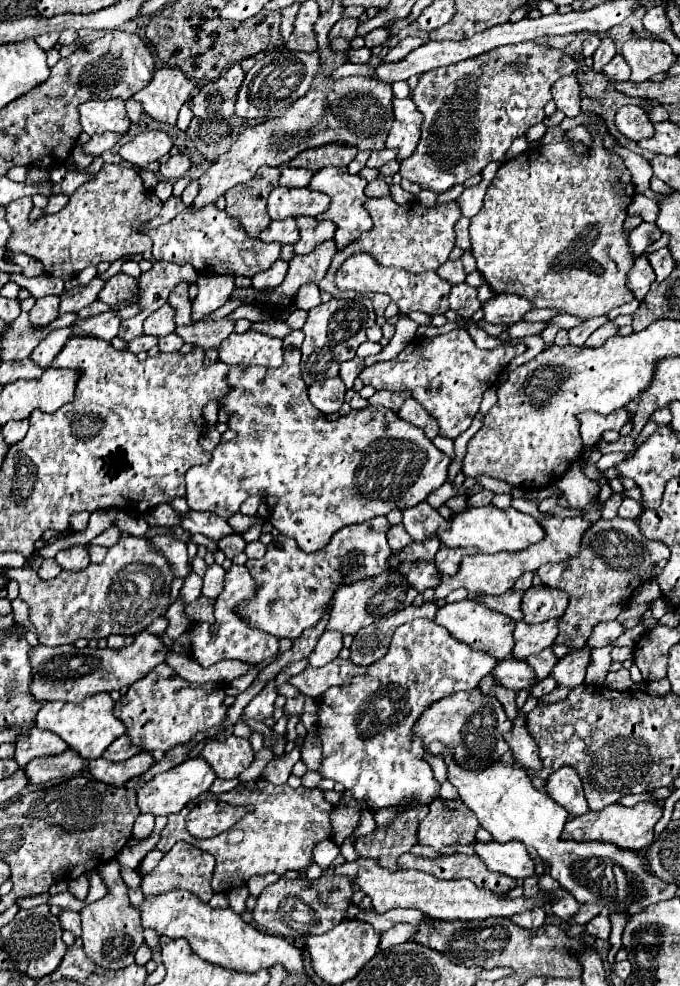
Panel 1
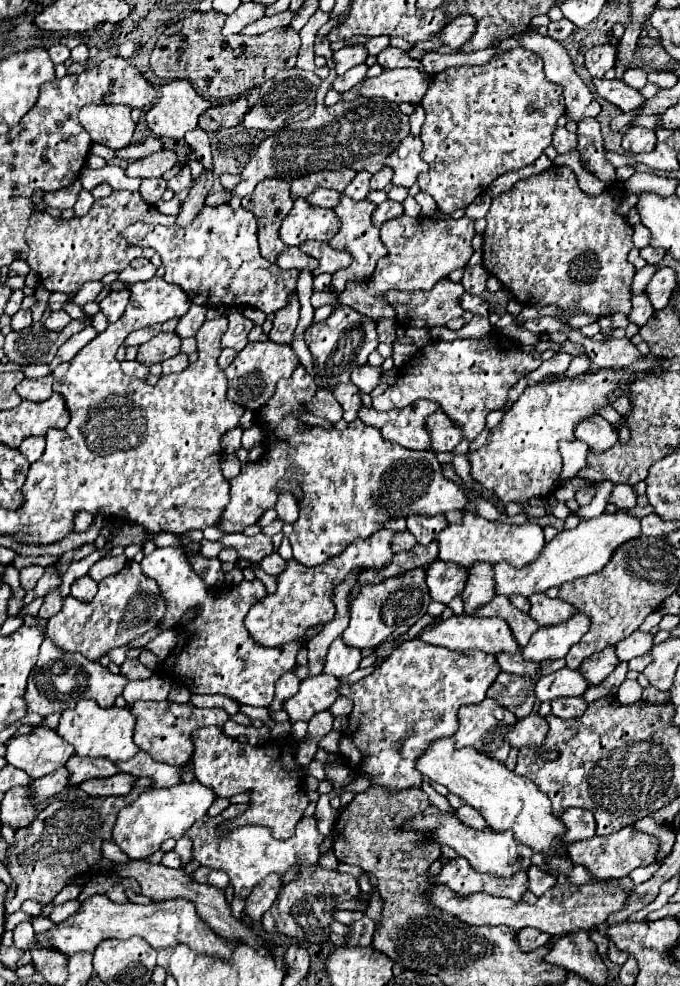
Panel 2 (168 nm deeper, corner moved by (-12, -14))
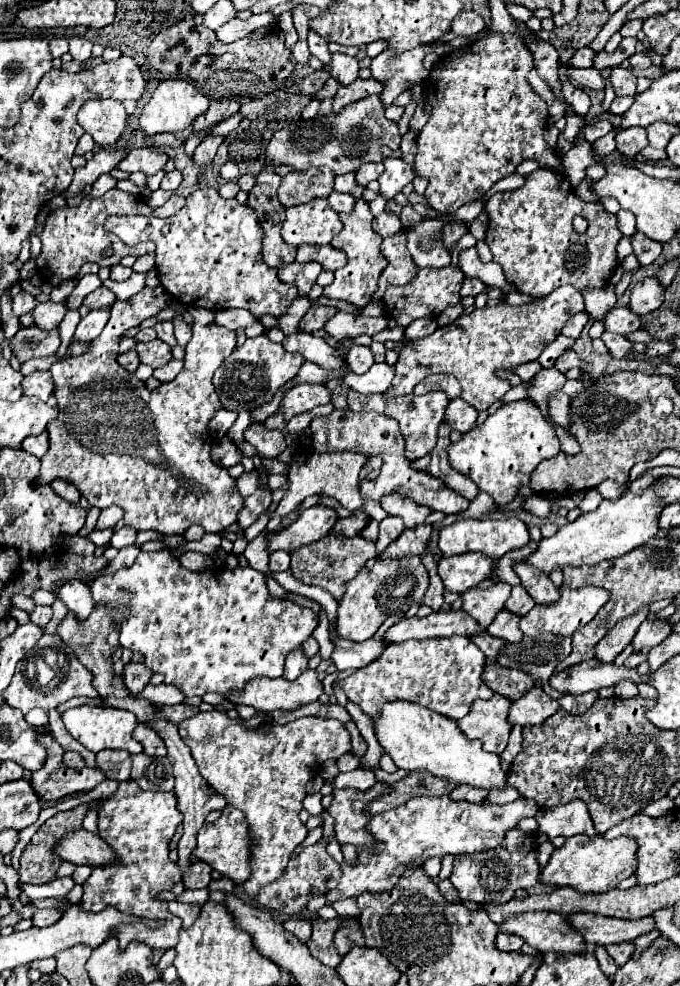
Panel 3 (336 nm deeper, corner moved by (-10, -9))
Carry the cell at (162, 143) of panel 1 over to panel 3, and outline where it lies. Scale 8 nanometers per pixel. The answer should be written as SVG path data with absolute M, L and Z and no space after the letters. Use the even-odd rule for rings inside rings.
M143 147L143 149L131 149L127 153L127 157L117 165L121 171L133 173L133 171L141 171L145 175L153 175L159 169L165 167L167 163L167 153L155 147Z

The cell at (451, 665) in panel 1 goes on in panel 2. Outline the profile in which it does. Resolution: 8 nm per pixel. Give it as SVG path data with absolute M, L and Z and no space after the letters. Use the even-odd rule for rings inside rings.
M417 638L401 644L371 676L340 686L339 693L355 702L349 728L343 732L341 756L355 770L367 762L373 786L381 784L395 792L421 786L423 776L415 768L417 756L433 740L457 732L459 708L485 700L487 688L499 672L495 656L479 650L453 652Z

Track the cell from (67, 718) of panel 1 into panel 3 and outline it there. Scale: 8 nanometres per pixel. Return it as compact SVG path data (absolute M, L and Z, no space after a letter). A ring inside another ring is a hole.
M81 705L75 709L65 711L63 723L67 731L89 751L99 753L101 749L125 749L129 753L141 753L143 747L131 737L133 729L137 725L137 717L131 711L123 709L113 709L113 707L91 707L91 705Z

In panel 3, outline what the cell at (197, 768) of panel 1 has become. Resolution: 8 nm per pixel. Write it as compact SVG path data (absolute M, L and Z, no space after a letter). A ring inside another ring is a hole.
M133 779L121 783L119 789L99 809L99 835L115 849L121 865L101 867L103 873L95 873L93 869L91 877L83 883L83 909L101 911L105 905L113 905L115 909L127 911L137 917L167 921L159 929L151 929L141 923L119 927L115 931L115 937L119 939L121 947L125 947L129 941L141 941L153 949L171 949L179 941L181 919L171 915L163 901L155 901L155 895L171 889L173 883L181 881L179 869L169 861L167 847L181 821L183 815L177 809L177 799L173 791L143 791Z

